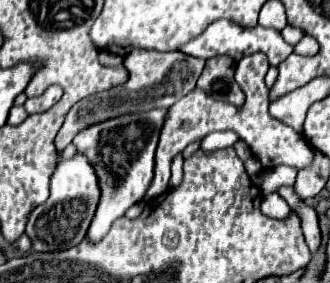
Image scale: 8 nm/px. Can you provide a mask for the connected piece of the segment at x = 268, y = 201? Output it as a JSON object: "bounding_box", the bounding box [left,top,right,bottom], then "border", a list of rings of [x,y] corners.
{"bounding_box":[260,193,289,219],"border":[[[271,193],[271,195],[265,195],[260,205],[261,211],[267,215],[267,217],[273,217],[273,219],[283,219],[289,215],[289,205],[287,201],[277,195],[277,193]]]}

